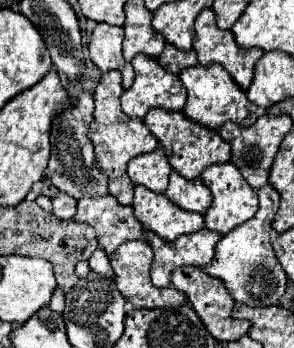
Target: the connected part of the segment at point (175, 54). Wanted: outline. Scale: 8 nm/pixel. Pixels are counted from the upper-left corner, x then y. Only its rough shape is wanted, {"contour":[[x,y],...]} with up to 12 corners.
{"contour":[[166,45],[158,63],[178,75],[198,65],[196,51]]}

